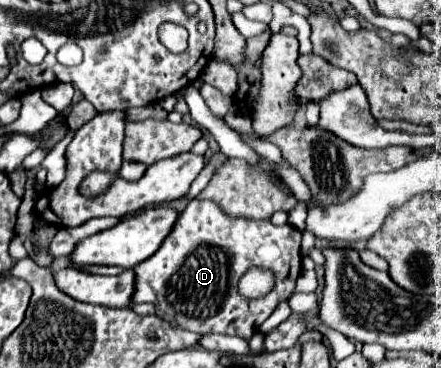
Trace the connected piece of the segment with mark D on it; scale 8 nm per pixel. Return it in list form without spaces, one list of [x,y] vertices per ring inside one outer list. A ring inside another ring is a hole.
[[[193,199],[193,201],[187,205],[187,209],[179,215],[179,223],[175,225],[175,231],[171,231],[171,235],[163,241],[161,249],[159,249],[155,255],[151,255],[151,259],[147,259],[147,261],[139,263],[139,267],[135,267],[137,285],[135,285],[135,301],[133,301],[133,303],[143,303],[143,289],[149,289],[149,285],[151,285],[151,287],[155,289],[155,293],[157,293],[157,315],[159,315],[159,317],[163,317],[163,319],[167,319],[167,321],[173,321],[173,319],[175,319],[175,327],[179,327],[179,329],[187,329],[187,331],[195,331],[195,333],[199,333],[199,335],[205,335],[207,331],[211,331],[211,333],[237,335],[237,337],[243,337],[243,339],[251,339],[251,337],[253,337],[253,333],[255,333],[255,331],[259,331],[261,323],[263,323],[263,321],[265,321],[265,319],[275,311],[275,307],[277,307],[283,299],[287,299],[287,297],[293,293],[293,289],[295,289],[295,281],[297,281],[297,277],[299,277],[299,273],[301,273],[301,235],[303,235],[303,231],[299,231],[299,229],[295,229],[295,227],[291,227],[291,225],[277,227],[277,225],[273,225],[273,223],[271,223],[271,219],[245,219],[245,217],[231,217],[231,215],[227,215],[227,213],[225,213],[225,211],[223,211],[215,201],[207,201],[207,199]],[[251,267],[269,269],[269,271],[275,275],[275,285],[273,285],[273,289],[271,289],[265,297],[245,299],[245,297],[241,297],[241,295],[239,295],[237,283],[239,283],[241,275],[245,275],[245,273],[247,273],[247,269],[251,269]]]

